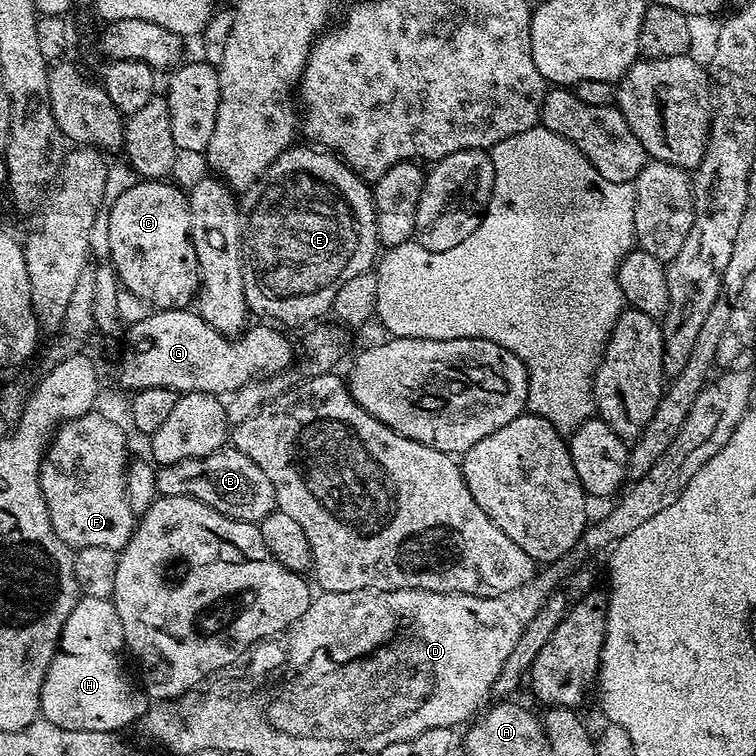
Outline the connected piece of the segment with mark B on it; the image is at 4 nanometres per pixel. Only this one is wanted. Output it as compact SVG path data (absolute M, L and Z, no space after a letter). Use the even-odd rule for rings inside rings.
M234 446L217 447L207 456L196 460L183 460L177 464L165 464L156 476L157 493L160 496L189 496L222 514L231 520L245 520L247 524L256 524L277 511L276 495L270 478L246 454Z

